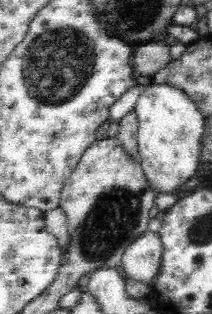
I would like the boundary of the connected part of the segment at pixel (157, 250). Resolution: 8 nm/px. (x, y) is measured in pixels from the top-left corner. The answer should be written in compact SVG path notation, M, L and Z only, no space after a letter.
M148 230L130 244L122 258L122 266L134 282L152 290L164 266L164 245L158 233Z

